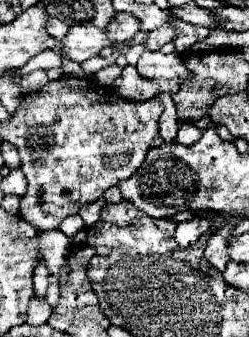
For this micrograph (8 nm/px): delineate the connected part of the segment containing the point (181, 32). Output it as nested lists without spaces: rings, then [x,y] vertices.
[[[177,22],[177,36],[173,38],[177,52],[183,52],[185,48],[191,48],[193,44],[205,40],[209,36],[209,28],[207,26],[195,26],[195,24],[187,24],[187,22]]]

